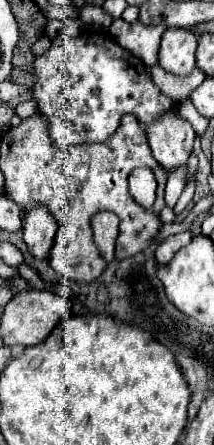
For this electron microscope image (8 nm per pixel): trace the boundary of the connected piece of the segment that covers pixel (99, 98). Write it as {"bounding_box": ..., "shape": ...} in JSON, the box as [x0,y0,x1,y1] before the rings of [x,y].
{"bounding_box":[32,28,174,148],"shape":[[[84,28],[76,38],[66,34],[56,36],[52,46],[42,56],[34,58],[34,78],[32,100],[36,102],[38,114],[48,122],[48,134],[58,148],[70,148],[86,142],[106,142],[120,126],[124,114],[132,114],[144,126],[150,126],[174,108],[174,100],[164,96],[162,90],[152,82],[150,68],[140,60],[132,60],[132,52],[116,44],[108,30]]]}

